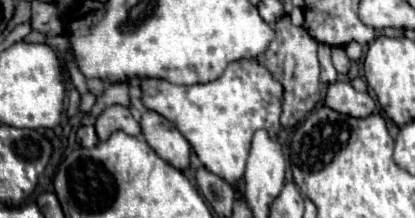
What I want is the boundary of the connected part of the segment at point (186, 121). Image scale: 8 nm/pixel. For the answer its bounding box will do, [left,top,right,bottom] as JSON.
[142,60,280,184]

